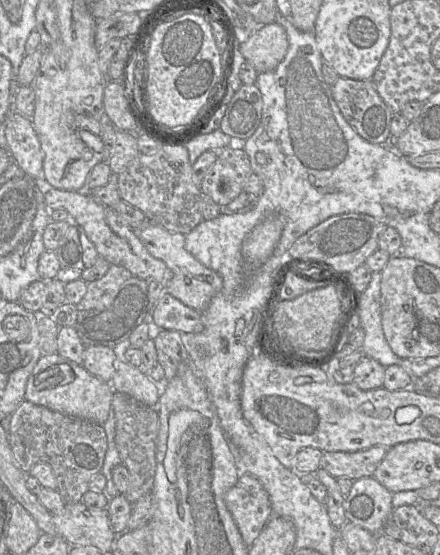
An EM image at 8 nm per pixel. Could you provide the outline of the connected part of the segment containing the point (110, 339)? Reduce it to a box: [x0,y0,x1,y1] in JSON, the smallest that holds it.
[74,265,154,348]

